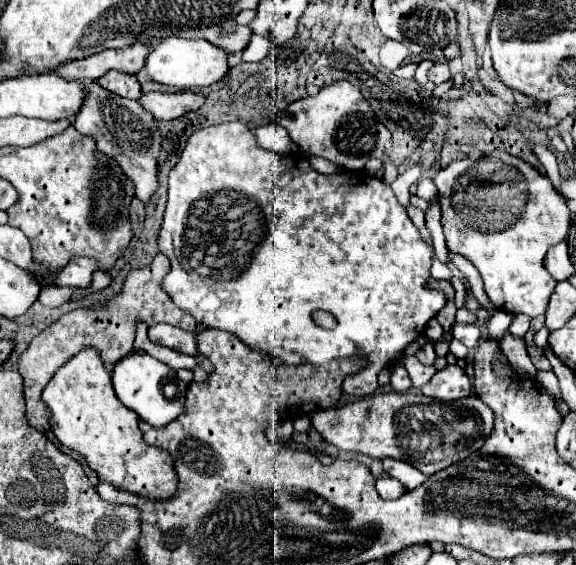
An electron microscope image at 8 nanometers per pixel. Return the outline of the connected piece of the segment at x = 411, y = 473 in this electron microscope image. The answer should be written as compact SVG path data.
M383 459L383 465L385 465L385 473L399 479L405 487L409 489L415 489L423 483L423 479L427 479L419 469L415 469L413 465L409 463L403 463L403 461L397 461L397 459Z

